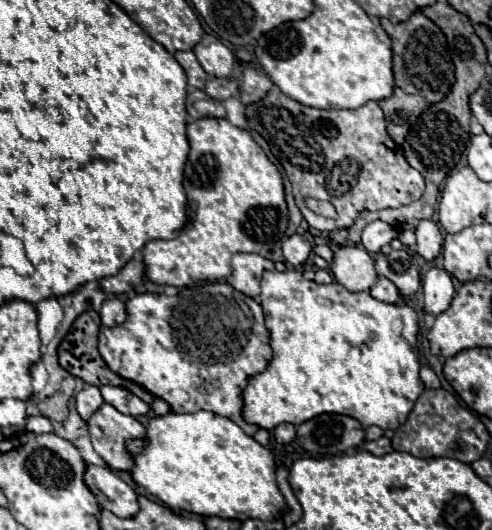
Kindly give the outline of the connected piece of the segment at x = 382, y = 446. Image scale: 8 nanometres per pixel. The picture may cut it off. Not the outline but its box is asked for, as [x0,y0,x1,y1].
[363,437,393,457]

